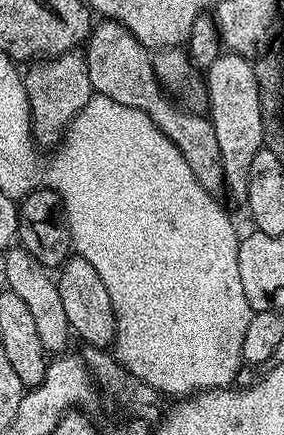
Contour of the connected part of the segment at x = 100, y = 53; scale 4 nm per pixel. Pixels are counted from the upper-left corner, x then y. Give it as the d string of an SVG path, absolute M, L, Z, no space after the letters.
M101 18L89 33L83 55L96 95L111 98L111 102L123 102L123 106L135 106L135 110L143 110L143 114L151 117L155 126L159 126L159 130L175 142L179 154L183 154L187 166L191 166L191 174L199 178L199 186L203 186L203 190L217 194L224 189L223 154L219 154L219 141L215 139L213 124L208 115L201 113L200 116L197 110L186 110L167 98L153 69L150 49L143 47L119 22Z

